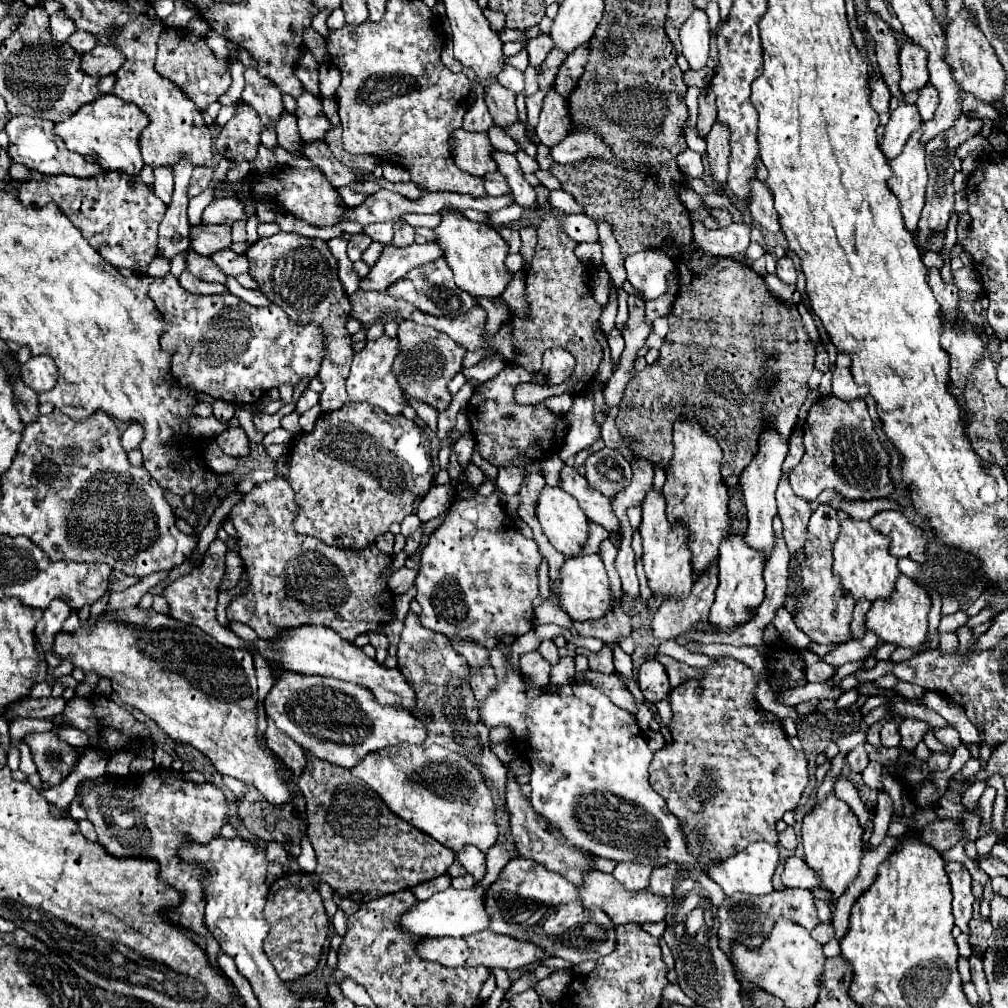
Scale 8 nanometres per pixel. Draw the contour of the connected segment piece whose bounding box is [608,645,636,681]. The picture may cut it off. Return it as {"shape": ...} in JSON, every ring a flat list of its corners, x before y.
{"shape":[[608,645,613,652,613,663,615,670,622,675,636,681,633,674,633,665,631,656,625,653,619,645]]}

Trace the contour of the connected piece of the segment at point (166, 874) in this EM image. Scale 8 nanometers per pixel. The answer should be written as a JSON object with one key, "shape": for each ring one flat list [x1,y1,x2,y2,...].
{"shape":[[154,769,144,775,108,779,96,789,82,787,82,807,98,831,98,841,112,857,148,857,158,861,160,881,182,893,182,903,174,907,168,917,196,935,206,937,202,869,200,865,178,859,178,847,184,843,184,835,198,843,208,843,220,835,222,825,226,825,226,799,222,789,212,783,198,785,186,781,182,773,170,769]]}

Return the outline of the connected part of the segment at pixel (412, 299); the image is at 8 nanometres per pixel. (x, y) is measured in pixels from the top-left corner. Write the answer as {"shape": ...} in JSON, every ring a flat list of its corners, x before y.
{"shape":[[442,257,436,261,430,261,428,265,408,271,400,281,396,281,388,287,388,295,394,299,404,299,404,301,412,303,416,309,420,309,428,315,436,315,436,317,456,317,476,305,476,299,470,293,456,289,454,281,452,281,452,271,448,269,448,265]]}

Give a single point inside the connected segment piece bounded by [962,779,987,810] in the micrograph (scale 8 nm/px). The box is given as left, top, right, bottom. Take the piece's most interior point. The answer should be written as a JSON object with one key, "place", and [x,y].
{"place":[970,797]}

